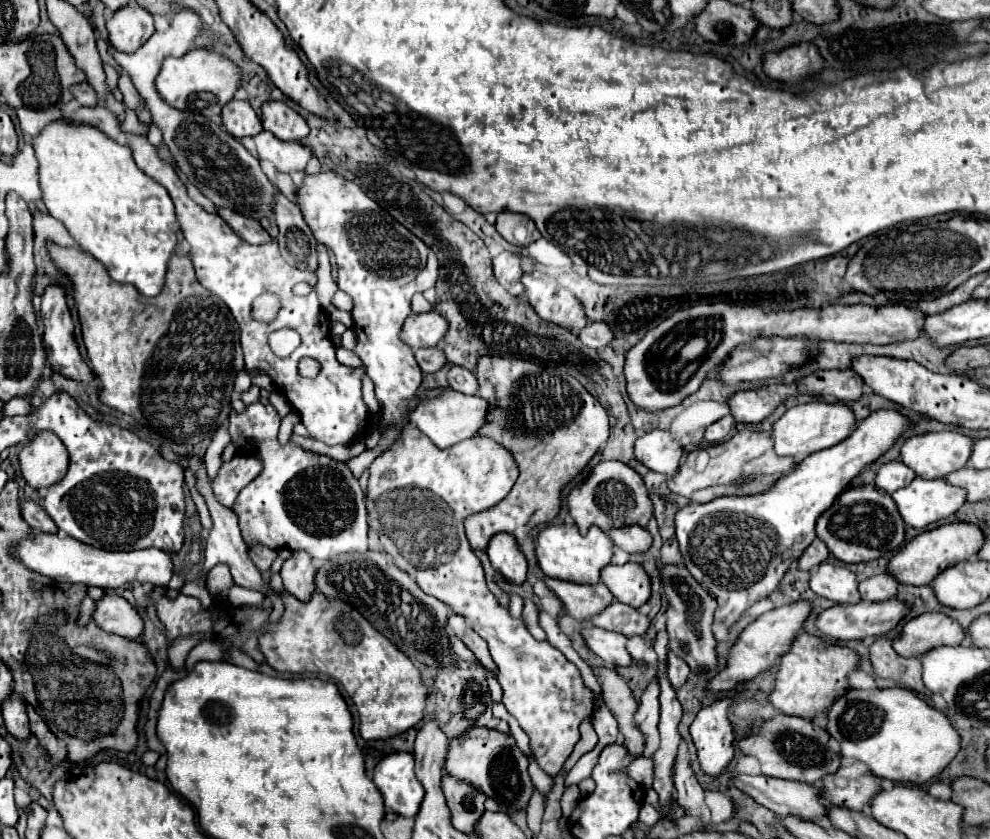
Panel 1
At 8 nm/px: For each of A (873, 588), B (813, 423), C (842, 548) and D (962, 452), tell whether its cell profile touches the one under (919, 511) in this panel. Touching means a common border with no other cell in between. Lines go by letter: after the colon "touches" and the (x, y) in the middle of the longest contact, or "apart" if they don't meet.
A: apart
B: apart
C: touches (898, 510)
D: touches (929, 478)

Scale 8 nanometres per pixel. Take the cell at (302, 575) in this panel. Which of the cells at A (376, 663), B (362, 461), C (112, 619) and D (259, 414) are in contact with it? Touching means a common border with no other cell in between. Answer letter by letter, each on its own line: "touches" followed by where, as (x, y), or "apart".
A: touches (298, 598)
B: apart
C: apart
D: touches (305, 553)

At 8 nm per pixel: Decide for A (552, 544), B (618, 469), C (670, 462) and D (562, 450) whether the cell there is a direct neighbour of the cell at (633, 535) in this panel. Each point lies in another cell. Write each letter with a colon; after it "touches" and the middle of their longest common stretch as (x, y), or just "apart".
A: touches (610, 538)
B: touches (625, 526)
C: apart
D: apart

